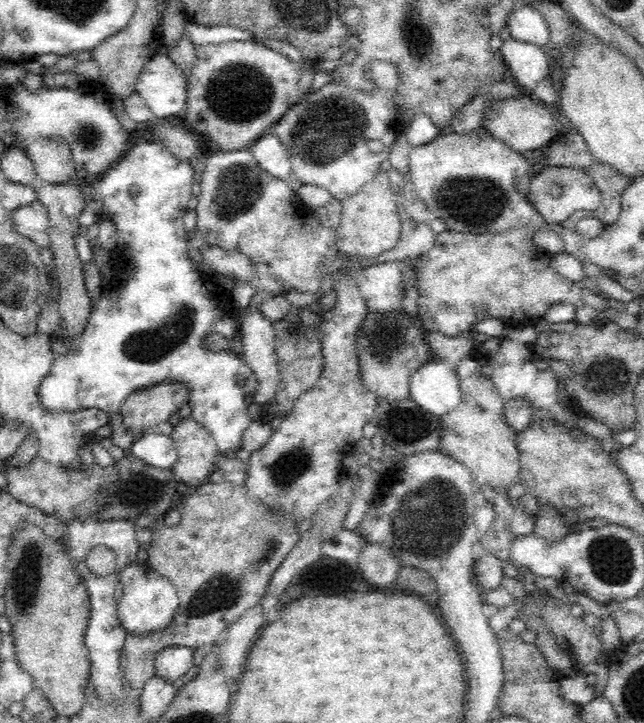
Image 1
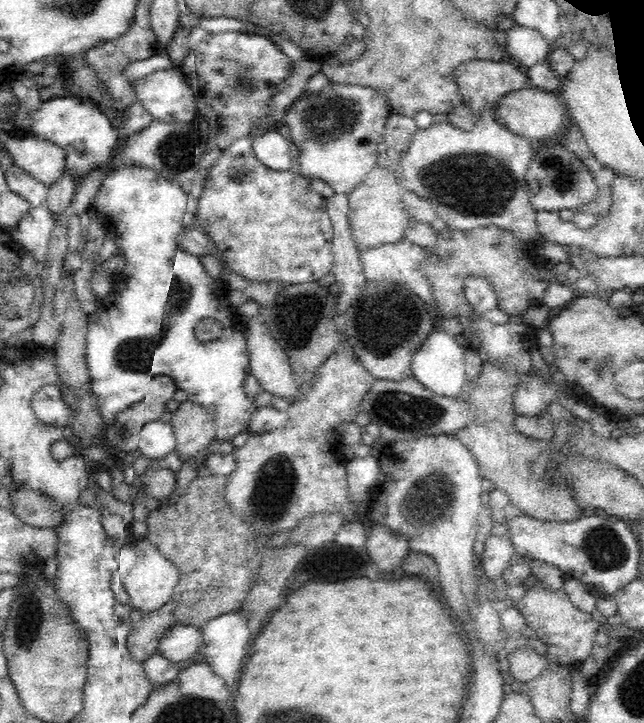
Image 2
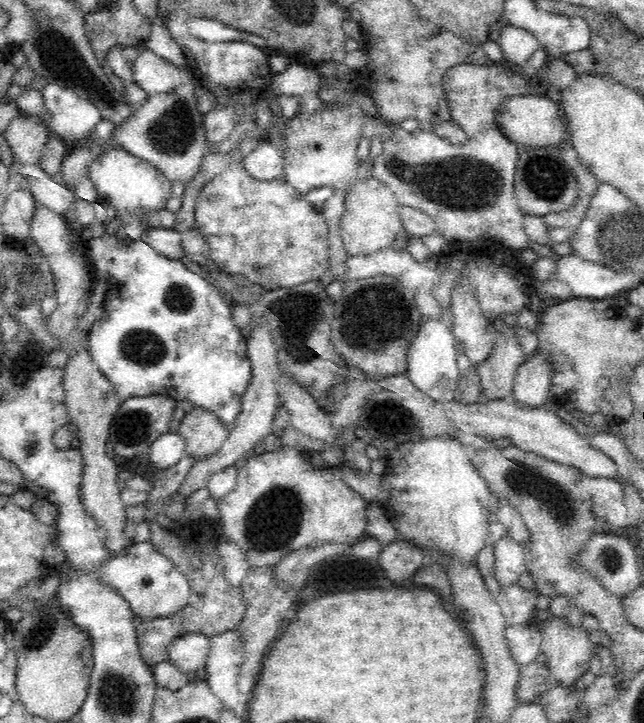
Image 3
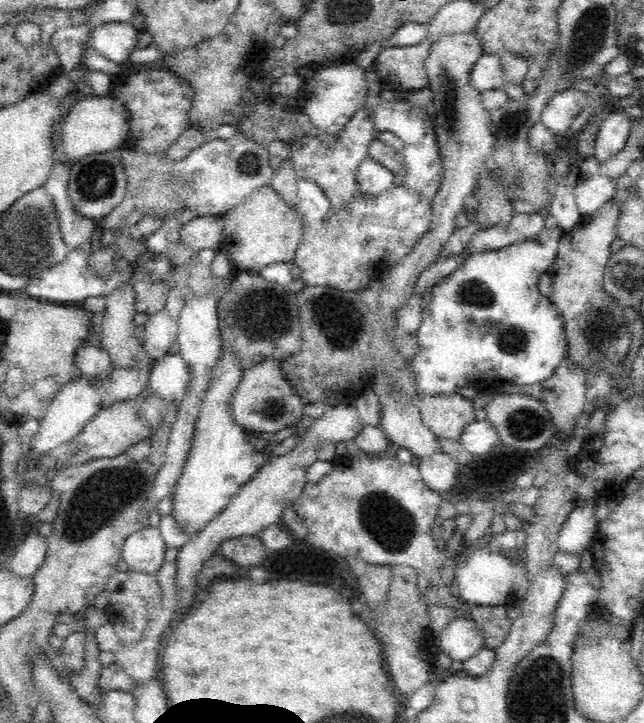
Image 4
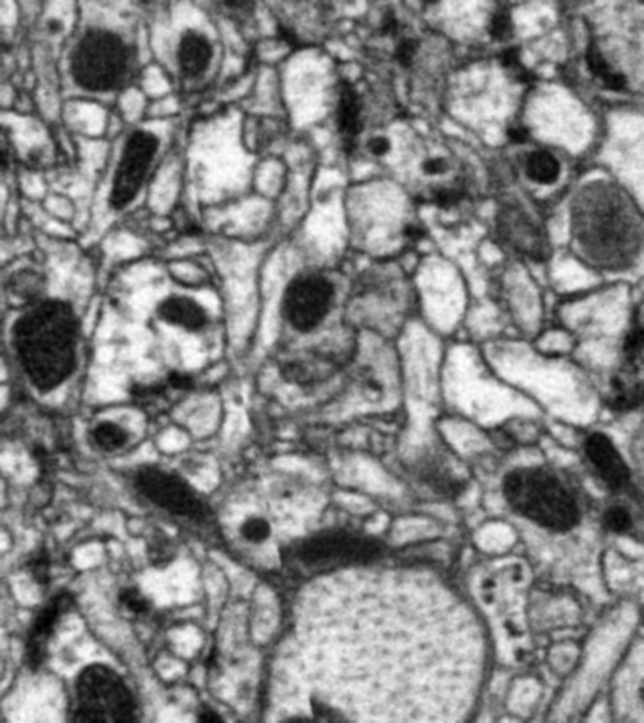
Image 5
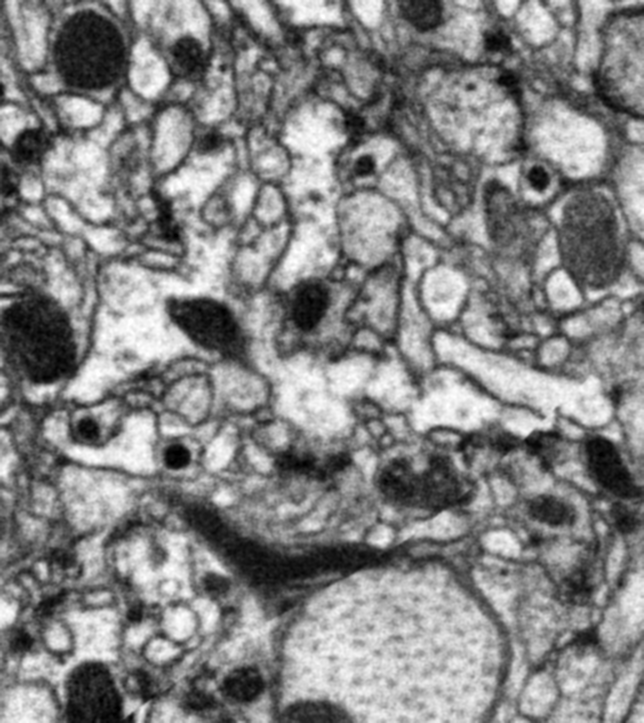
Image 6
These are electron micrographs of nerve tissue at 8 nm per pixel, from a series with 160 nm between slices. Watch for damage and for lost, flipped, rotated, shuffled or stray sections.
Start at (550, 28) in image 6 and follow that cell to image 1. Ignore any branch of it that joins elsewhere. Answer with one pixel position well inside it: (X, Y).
(528, 63)

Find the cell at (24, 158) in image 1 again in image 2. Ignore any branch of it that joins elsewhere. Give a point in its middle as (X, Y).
(20, 183)

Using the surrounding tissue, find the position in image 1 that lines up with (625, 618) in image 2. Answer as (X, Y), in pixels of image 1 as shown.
(624, 629)

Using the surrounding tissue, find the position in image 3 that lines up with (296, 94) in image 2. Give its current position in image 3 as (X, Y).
(286, 100)

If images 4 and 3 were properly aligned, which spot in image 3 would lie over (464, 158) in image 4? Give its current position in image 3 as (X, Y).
(170, 153)

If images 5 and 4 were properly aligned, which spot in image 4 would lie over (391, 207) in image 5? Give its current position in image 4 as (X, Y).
(250, 218)

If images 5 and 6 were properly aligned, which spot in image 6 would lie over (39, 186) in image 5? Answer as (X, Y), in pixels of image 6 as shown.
(31, 180)

